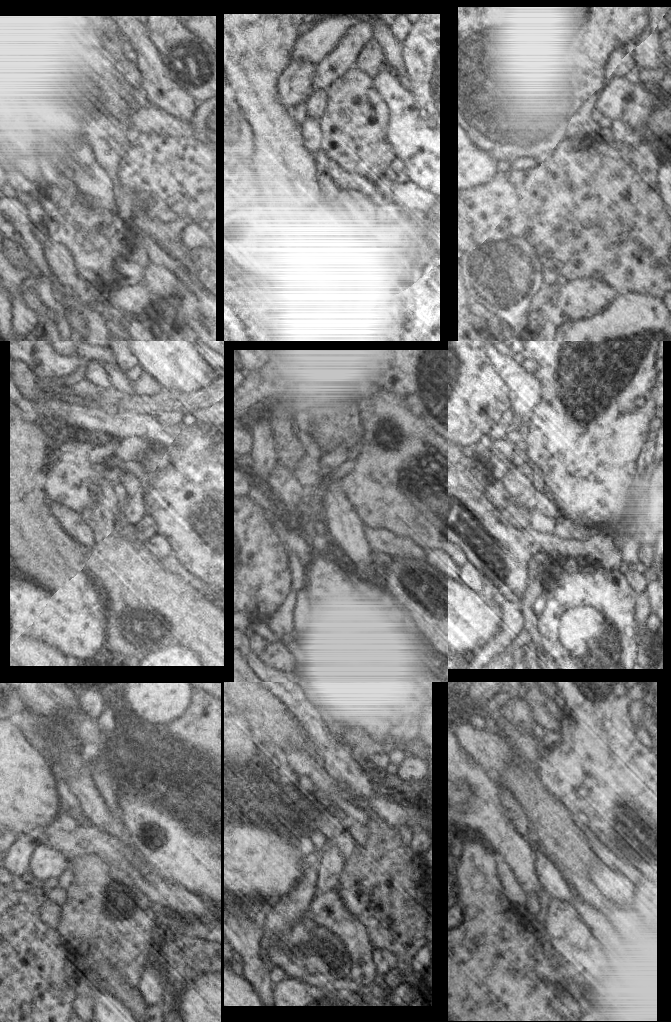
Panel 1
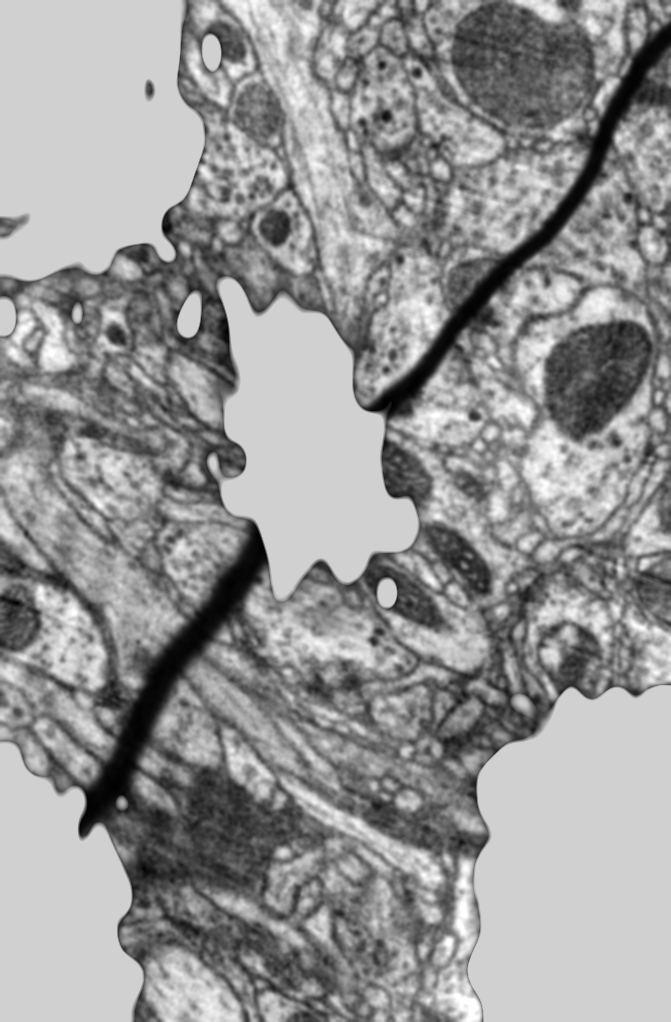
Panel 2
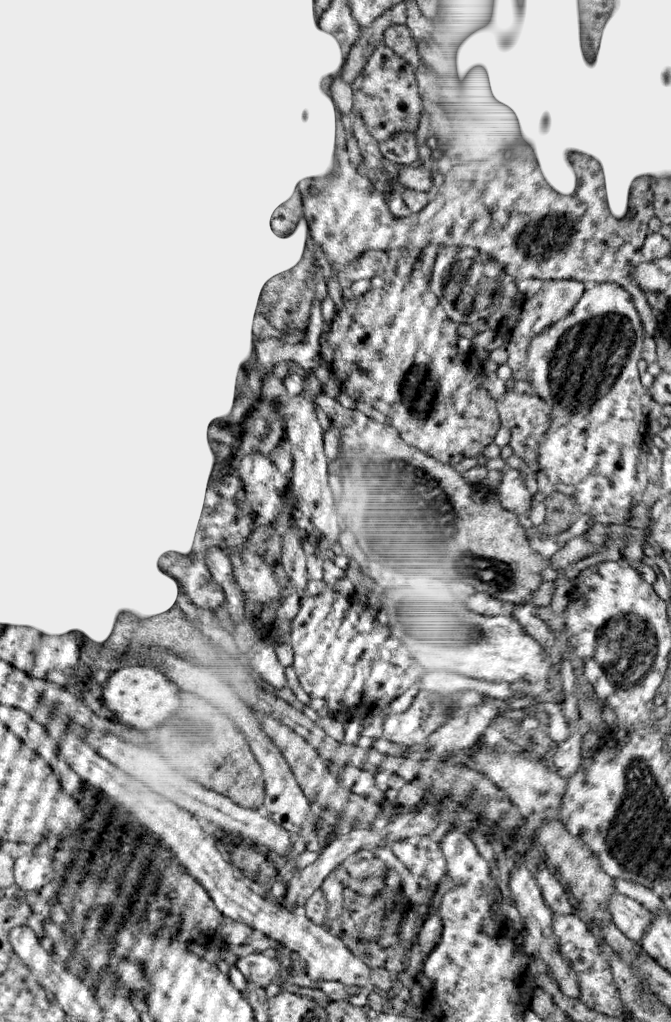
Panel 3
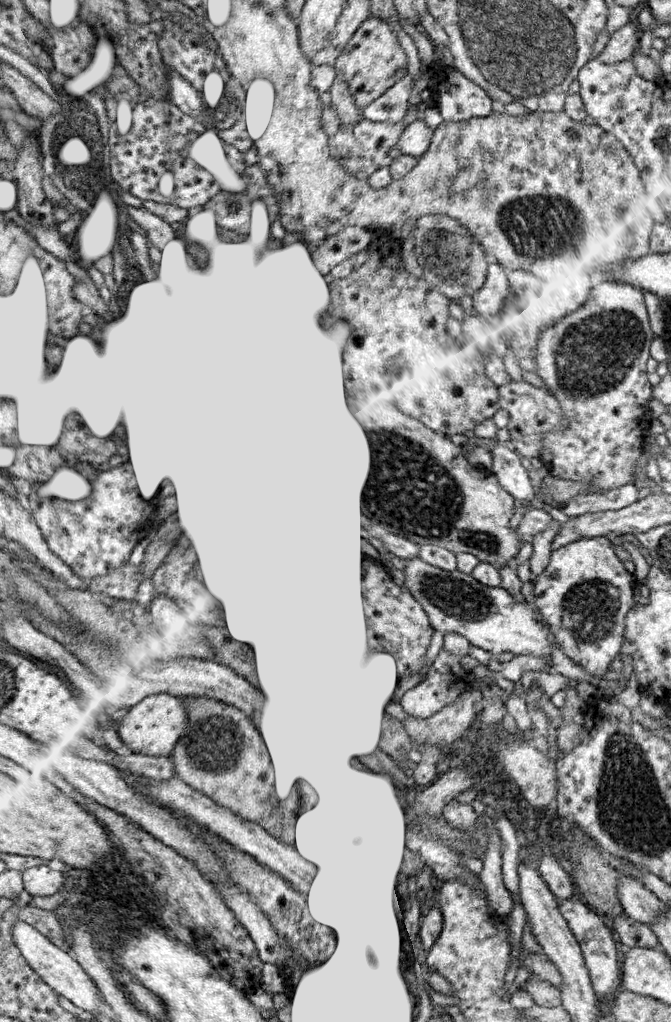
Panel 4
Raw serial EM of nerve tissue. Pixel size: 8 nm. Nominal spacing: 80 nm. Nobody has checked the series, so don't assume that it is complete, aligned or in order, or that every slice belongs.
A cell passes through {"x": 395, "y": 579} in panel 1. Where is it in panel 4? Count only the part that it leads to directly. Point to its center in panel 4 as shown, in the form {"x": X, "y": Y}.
{"x": 457, "y": 603}

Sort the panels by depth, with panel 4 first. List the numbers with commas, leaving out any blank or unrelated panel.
4, 3, 2, 1

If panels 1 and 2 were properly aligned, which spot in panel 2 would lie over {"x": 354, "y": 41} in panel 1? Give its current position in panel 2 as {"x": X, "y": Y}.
{"x": 376, "y": 19}

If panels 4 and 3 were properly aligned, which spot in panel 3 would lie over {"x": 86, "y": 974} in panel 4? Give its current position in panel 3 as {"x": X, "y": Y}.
{"x": 74, "y": 970}

